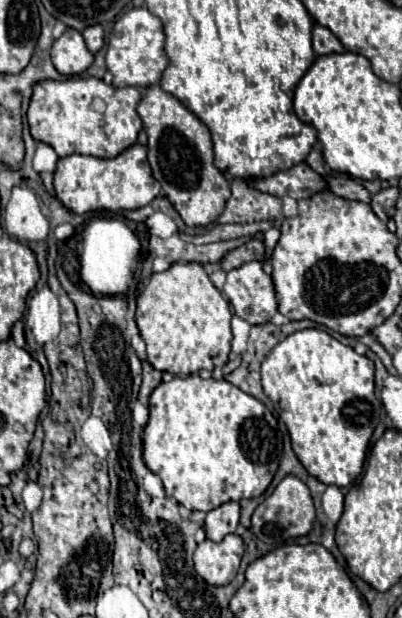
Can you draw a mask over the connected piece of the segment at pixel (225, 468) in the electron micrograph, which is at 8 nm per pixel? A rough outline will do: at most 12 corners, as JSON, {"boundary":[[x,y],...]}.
{"boundary":[[199,374],[152,390],[142,440],[166,496],[260,496],[282,454],[260,400]]}

